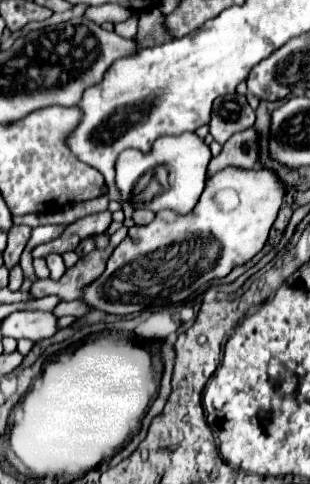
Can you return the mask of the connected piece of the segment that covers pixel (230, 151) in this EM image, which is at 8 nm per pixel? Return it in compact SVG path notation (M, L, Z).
M246 128L244 132L238 132L228 138L228 142L222 146L222 152L210 160L208 176L216 174L218 170L226 166L244 166L254 168L258 164L258 132L256 128Z

